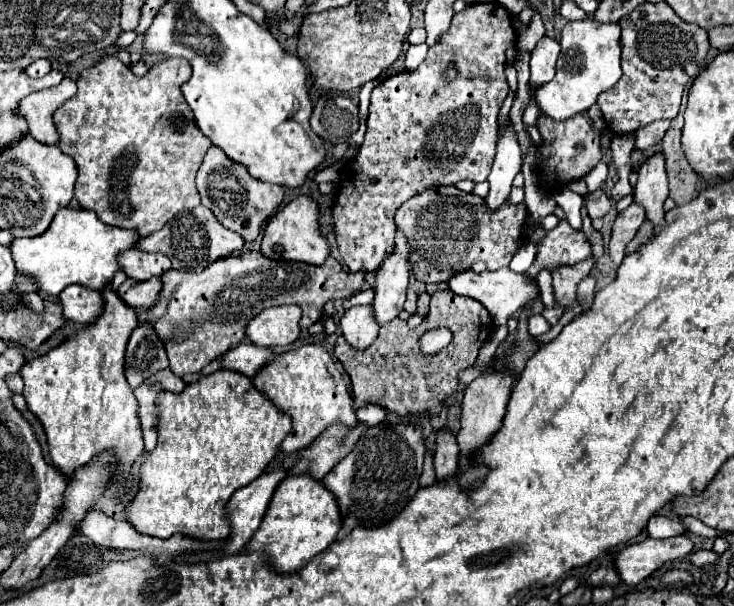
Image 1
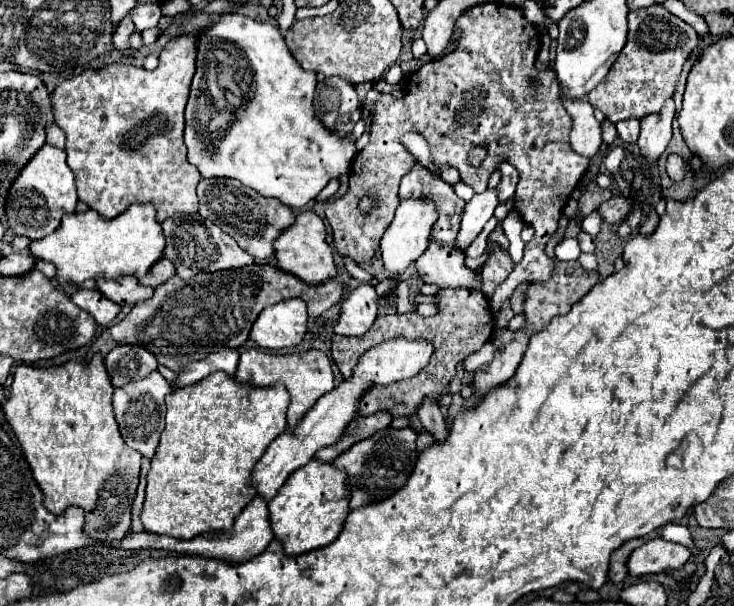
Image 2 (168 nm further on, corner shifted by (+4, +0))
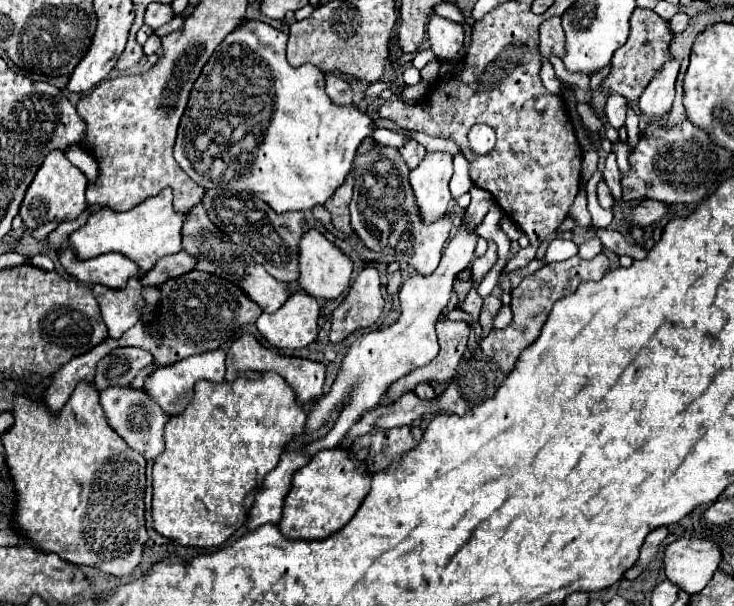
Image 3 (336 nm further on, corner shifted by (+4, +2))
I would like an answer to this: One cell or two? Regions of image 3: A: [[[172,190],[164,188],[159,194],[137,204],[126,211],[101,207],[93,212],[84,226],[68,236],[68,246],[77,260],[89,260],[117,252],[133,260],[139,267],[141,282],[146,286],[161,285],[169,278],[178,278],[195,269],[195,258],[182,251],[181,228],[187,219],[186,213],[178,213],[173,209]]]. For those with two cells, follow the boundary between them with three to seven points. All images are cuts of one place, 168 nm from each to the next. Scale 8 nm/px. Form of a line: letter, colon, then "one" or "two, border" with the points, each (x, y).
A: two, border (181, 251), (161, 257), (141, 276)

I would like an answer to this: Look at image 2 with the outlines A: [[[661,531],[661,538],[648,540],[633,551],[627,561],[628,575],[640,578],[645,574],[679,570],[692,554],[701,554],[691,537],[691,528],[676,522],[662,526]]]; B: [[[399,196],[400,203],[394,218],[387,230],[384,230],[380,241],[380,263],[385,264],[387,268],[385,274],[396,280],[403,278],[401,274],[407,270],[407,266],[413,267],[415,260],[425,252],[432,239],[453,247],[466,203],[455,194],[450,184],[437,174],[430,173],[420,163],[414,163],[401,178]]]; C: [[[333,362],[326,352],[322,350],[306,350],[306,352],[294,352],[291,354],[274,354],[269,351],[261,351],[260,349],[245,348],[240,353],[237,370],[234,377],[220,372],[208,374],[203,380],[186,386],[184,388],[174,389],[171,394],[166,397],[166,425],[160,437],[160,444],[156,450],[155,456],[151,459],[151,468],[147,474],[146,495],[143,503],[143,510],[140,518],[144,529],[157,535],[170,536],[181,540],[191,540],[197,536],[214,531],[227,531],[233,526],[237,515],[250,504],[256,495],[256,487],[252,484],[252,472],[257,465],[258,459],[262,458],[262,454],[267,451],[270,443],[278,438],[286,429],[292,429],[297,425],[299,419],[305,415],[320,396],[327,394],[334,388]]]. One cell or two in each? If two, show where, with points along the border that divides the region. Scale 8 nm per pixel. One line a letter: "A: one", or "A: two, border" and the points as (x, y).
A: two, border (662, 537), (682, 543), (692, 553)
B: two, border (400, 199), (409, 194), (427, 194), (435, 203), (437, 219), (430, 229), (431, 239)
C: two, border (233, 379), (261, 386), (280, 382), (285, 387), (289, 397), (285, 413), (288, 428)

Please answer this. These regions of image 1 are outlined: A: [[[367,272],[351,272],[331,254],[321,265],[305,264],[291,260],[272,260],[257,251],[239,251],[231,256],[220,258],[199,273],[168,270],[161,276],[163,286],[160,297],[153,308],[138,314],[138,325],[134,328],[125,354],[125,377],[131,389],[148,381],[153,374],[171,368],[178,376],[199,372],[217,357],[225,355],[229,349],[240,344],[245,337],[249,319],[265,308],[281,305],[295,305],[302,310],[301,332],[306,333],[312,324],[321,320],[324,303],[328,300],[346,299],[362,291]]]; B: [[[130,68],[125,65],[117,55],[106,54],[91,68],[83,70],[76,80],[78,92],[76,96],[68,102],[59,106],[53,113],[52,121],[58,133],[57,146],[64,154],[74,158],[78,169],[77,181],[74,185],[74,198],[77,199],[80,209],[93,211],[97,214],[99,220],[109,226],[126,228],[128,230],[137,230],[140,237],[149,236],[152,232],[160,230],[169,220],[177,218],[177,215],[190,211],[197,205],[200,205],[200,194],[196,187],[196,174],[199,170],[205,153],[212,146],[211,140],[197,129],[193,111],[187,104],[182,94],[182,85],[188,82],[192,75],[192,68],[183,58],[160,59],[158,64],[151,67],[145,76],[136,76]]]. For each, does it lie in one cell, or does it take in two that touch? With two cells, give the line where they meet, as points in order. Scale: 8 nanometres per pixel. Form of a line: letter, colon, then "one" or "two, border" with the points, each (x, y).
A: two, border (138, 323), (148, 320), (152, 324), (164, 344), (168, 366)
B: one

